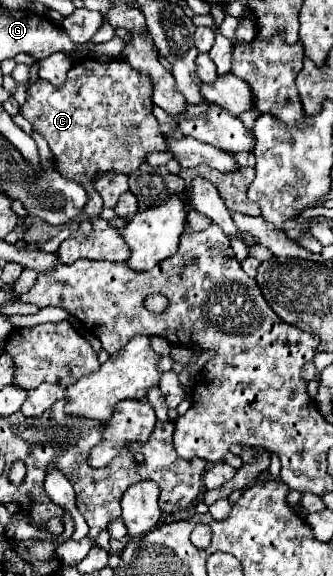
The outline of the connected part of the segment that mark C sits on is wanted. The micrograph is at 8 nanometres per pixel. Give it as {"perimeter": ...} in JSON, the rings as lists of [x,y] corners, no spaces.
{"perimeter":[[[84,58],[72,64],[62,86],[52,86],[42,78],[36,80],[20,112],[46,138],[54,170],[86,188],[88,202],[82,214],[98,218],[104,204],[94,190],[92,178],[106,172],[132,174],[146,160],[146,154],[166,152],[166,140],[151,106],[152,82],[148,74],[126,66],[122,60],[98,62],[96,58]]]}

